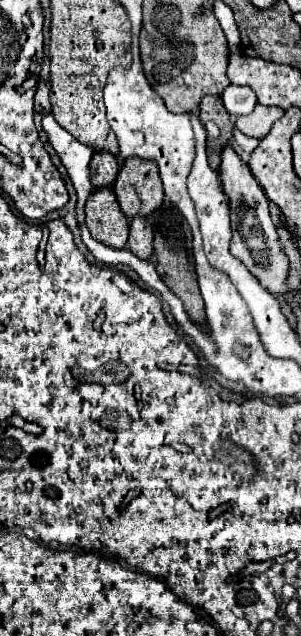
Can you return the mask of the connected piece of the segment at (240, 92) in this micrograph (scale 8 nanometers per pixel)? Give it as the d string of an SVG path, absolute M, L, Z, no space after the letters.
M230 84L222 92L222 102L224 102L224 108L232 116L246 115L250 114L256 106L256 94L248 86L234 86L234 84Z

